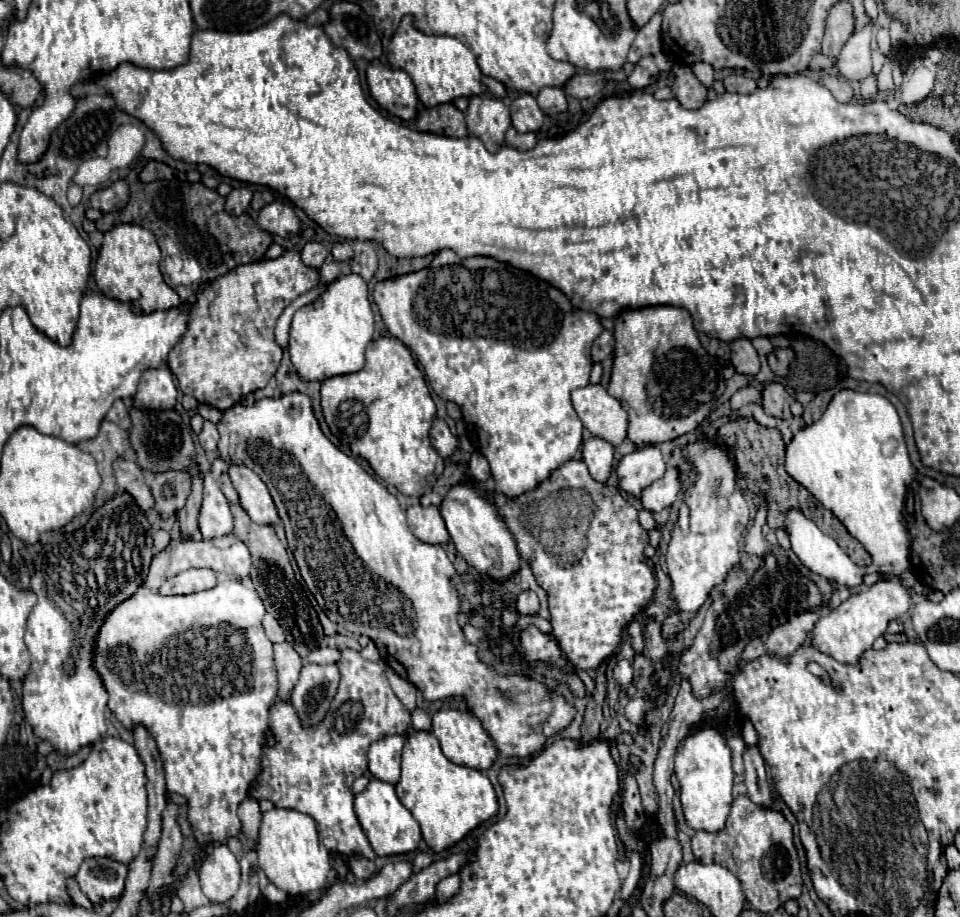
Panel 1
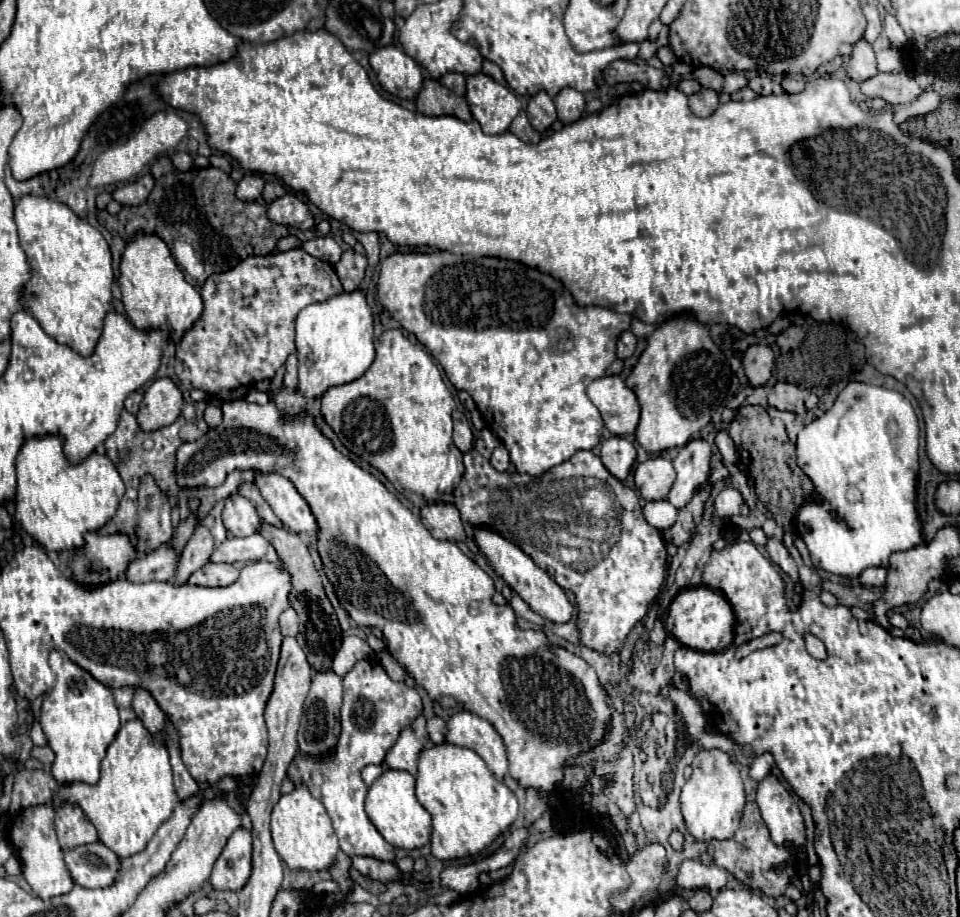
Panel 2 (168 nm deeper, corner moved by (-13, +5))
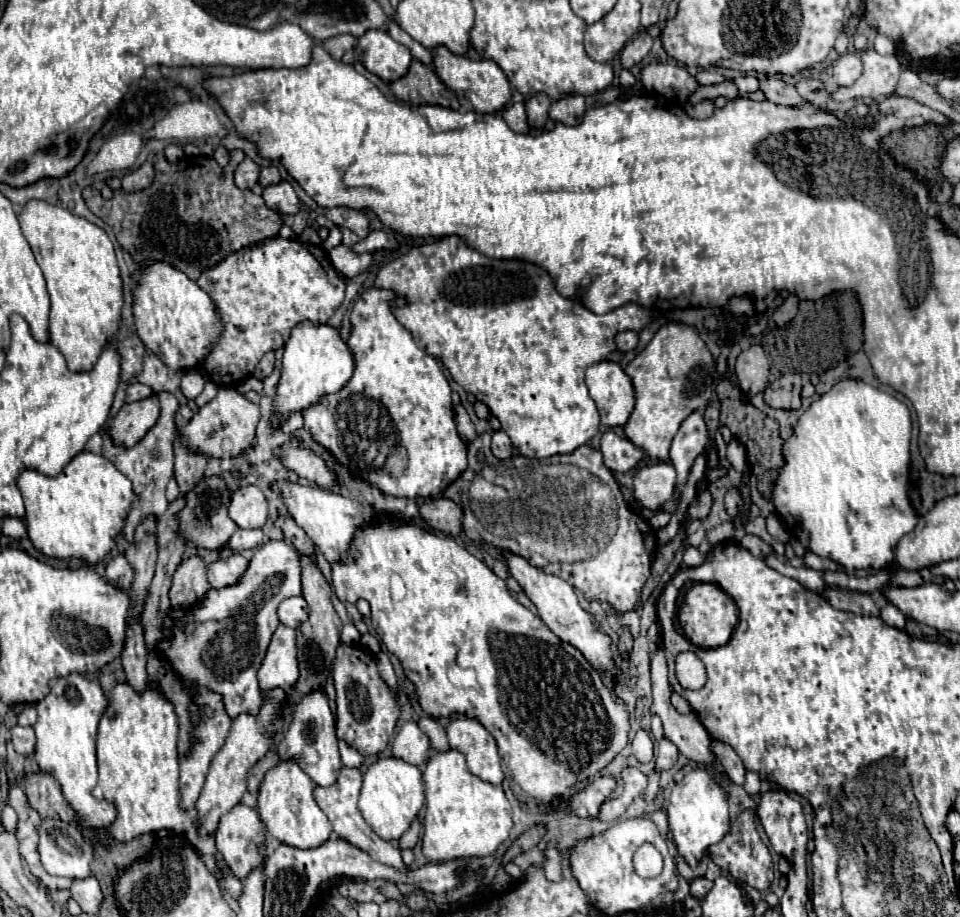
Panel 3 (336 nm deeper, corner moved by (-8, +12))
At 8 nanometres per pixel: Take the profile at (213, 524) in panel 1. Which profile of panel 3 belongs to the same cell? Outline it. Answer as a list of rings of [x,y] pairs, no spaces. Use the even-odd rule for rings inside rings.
[[[245,486],[233,492],[229,516],[239,528],[263,528],[267,514],[265,494],[257,486]]]

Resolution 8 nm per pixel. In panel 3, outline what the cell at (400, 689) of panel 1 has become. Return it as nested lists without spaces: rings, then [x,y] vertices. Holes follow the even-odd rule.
[[[405,722],[393,740],[393,756],[423,766],[429,758],[431,744],[427,734],[417,726],[417,722]]]

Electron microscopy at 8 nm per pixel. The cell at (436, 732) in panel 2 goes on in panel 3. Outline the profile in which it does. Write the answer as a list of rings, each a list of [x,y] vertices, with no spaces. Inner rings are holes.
[[[423,716],[419,720],[419,728],[429,736],[431,740],[431,746],[437,750],[437,752],[447,752],[449,750],[449,744],[447,744],[447,734],[443,730],[443,726],[431,718],[431,716]]]

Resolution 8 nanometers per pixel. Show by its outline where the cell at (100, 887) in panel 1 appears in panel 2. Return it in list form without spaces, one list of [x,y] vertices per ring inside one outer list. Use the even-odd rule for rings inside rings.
[[[100,841],[66,849],[64,855],[74,883],[86,889],[110,887],[122,867],[120,857]]]

